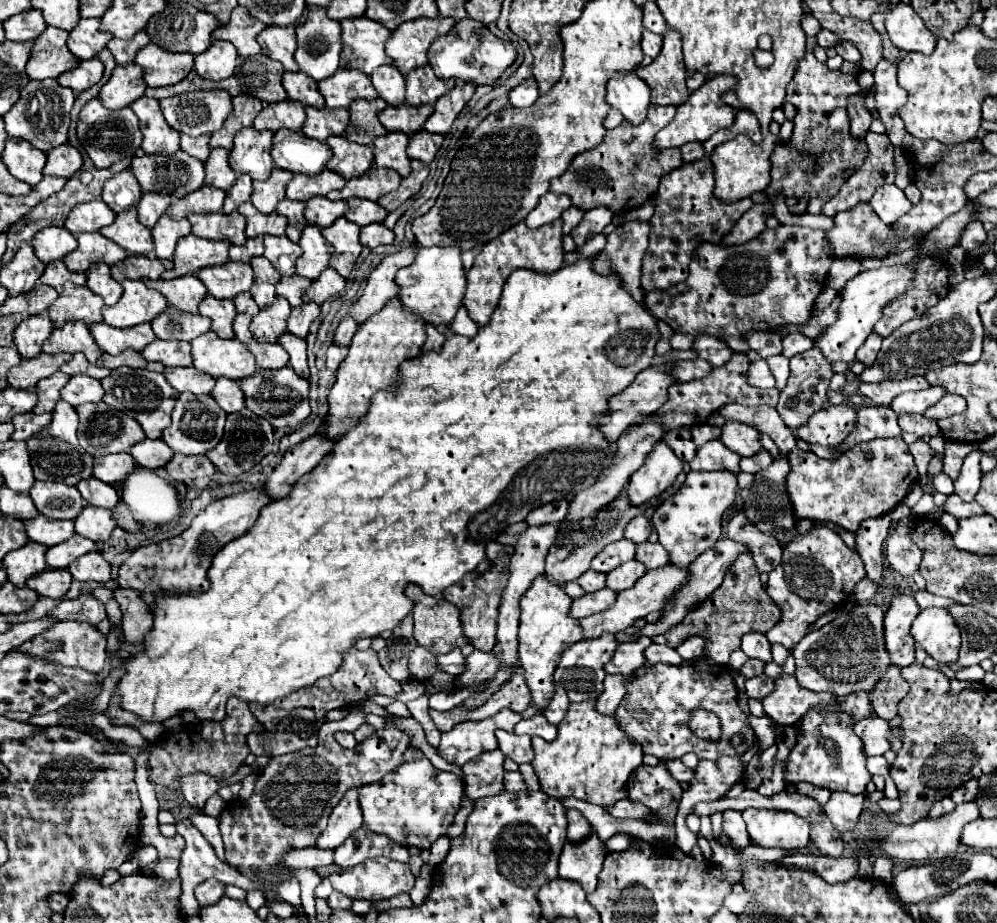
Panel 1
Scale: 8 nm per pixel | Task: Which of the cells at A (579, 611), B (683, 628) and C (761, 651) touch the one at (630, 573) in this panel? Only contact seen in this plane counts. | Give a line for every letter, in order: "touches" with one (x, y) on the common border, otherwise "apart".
A: touches (610, 588)
B: apart
C: apart

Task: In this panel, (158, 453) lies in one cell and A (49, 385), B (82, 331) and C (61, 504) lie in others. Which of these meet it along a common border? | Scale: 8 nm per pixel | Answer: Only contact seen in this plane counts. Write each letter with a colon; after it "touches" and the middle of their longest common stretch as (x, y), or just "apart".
A: apart
B: apart
C: apart

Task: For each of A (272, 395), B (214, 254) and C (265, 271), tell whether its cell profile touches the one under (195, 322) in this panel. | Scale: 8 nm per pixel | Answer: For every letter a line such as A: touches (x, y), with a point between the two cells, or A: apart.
A: apart
B: apart
C: apart

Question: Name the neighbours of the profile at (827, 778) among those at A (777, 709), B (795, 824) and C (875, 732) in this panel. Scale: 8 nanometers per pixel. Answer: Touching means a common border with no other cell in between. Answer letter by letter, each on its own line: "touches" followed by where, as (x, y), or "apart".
A: touches (806, 712)
B: apart
C: touches (859, 741)

